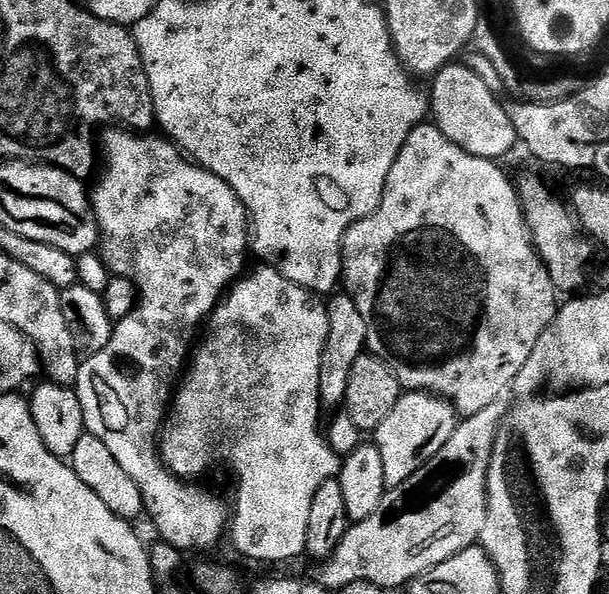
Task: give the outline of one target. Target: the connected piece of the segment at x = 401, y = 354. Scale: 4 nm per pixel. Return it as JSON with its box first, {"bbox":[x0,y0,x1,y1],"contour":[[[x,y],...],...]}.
{"bbox":[342,123,561,417],"contour":[[[434,123],[418,125],[409,135],[407,145],[401,151],[393,171],[389,171],[383,202],[379,204],[377,211],[353,223],[343,240],[342,280],[345,285],[347,281],[346,292],[355,298],[367,324],[368,346],[380,345],[384,349],[382,352],[404,390],[438,395],[453,404],[456,412],[463,417],[472,417],[491,409],[494,401],[506,389],[508,392],[514,386],[517,371],[525,367],[525,359],[529,359],[533,343],[537,343],[537,339],[541,339],[541,331],[545,331],[545,327],[553,323],[561,304],[553,279],[549,277],[545,263],[531,242],[531,233],[527,230],[515,181],[507,178],[506,171],[499,165],[502,164],[496,163],[490,157],[478,157],[465,151],[448,139]]]}

